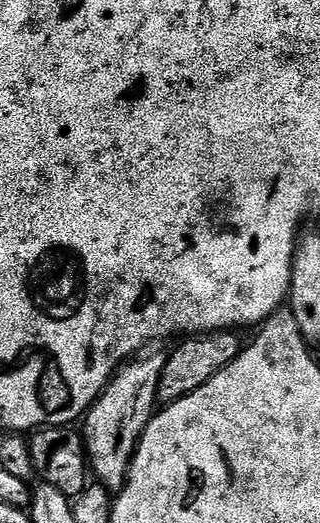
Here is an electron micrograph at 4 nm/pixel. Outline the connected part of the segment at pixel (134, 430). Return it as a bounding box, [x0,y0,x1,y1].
[81,353,167,492]

